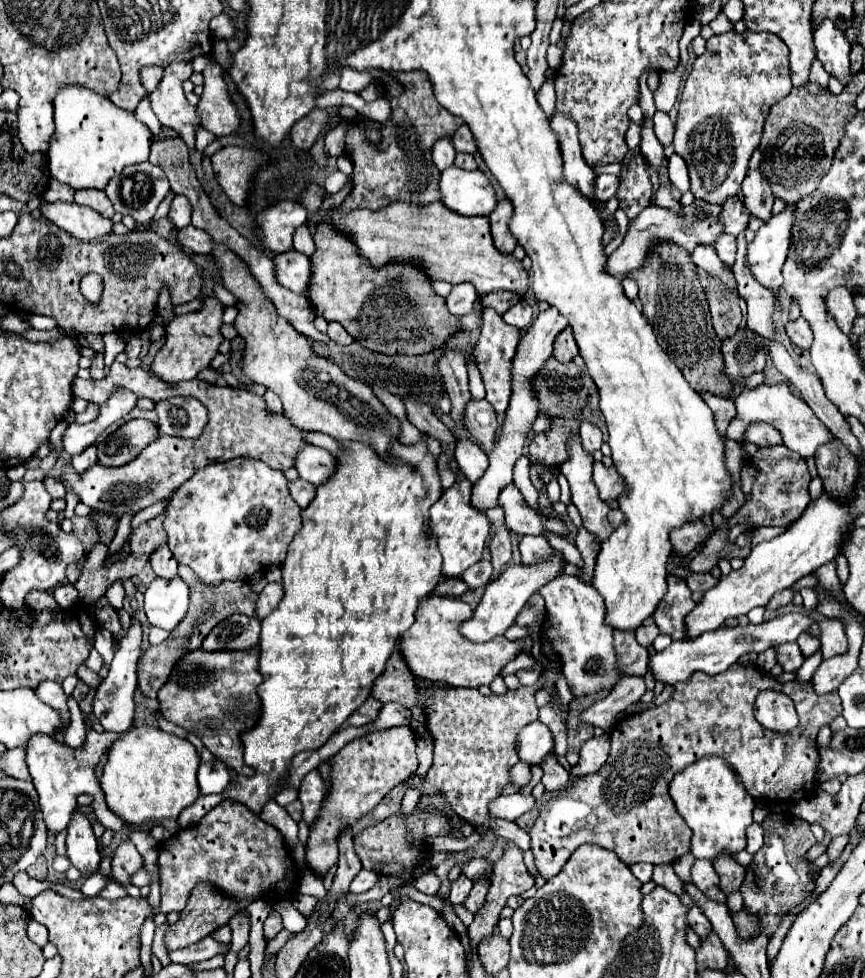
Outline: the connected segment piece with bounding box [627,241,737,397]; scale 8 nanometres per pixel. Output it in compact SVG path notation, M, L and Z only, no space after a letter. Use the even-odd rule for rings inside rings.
M659 241L651 247L645 263L635 273L627 273L627 277L637 281L643 315L651 321L659 345L681 369L689 385L695 391L709 391L719 397L729 397L737 383L723 381L721 341L715 337L707 297L691 255L677 243Z

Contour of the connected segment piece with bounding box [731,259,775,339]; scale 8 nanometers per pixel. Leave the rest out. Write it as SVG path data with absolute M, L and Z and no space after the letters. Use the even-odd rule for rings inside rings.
M737 259L731 269L735 269L735 279L739 281L739 287L737 287L739 297L745 299L745 303L747 303L747 327L753 333L763 335L765 339L773 339L775 327L773 327L771 315L773 315L775 293L771 293L769 289L763 289L763 285L759 285L747 273L743 259Z

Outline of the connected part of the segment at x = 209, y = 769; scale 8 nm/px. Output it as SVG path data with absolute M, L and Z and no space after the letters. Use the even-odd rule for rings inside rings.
M213 759L211 763L203 763L203 765L199 765L197 783L199 783L199 791L201 791L201 795L223 793L223 791L227 789L227 785L231 783L231 777L229 777L227 767L223 765L223 761Z

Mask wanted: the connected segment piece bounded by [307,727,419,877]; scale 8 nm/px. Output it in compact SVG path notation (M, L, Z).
M393 727L385 731L375 731L361 739L347 743L331 759L331 797L321 805L321 815L315 821L309 841L307 841L307 867L323 877L337 863L335 833L343 821L355 825L363 815L367 815L395 785L403 783L419 767L415 753L415 733L411 727Z

